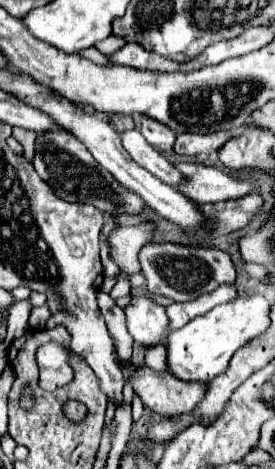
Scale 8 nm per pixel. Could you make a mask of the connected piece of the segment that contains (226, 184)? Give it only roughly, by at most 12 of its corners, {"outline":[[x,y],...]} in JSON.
{"outline":[[174,163],[178,191],[200,205],[240,199],[258,187],[210,165]]}

